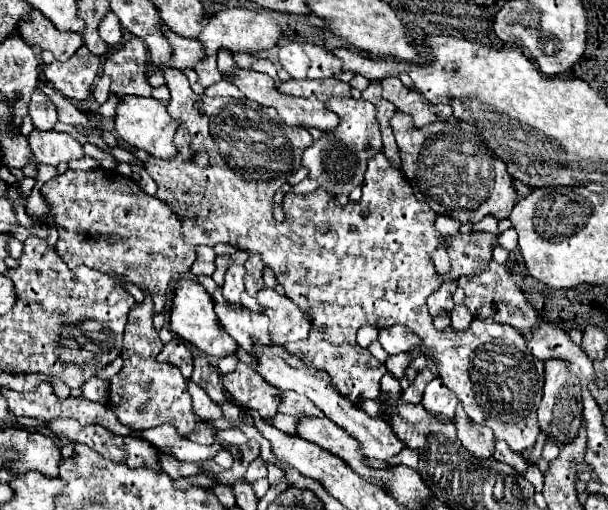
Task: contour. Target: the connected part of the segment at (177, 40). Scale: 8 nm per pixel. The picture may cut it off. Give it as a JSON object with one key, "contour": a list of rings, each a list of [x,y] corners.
{"contour":[[[162,24],[160,32],[166,36],[166,40],[170,40],[170,48],[172,48],[170,66],[178,70],[186,70],[186,68],[192,68],[202,58],[202,46],[198,44],[198,40],[182,38],[174,34],[170,28],[166,28],[166,24]]]}

